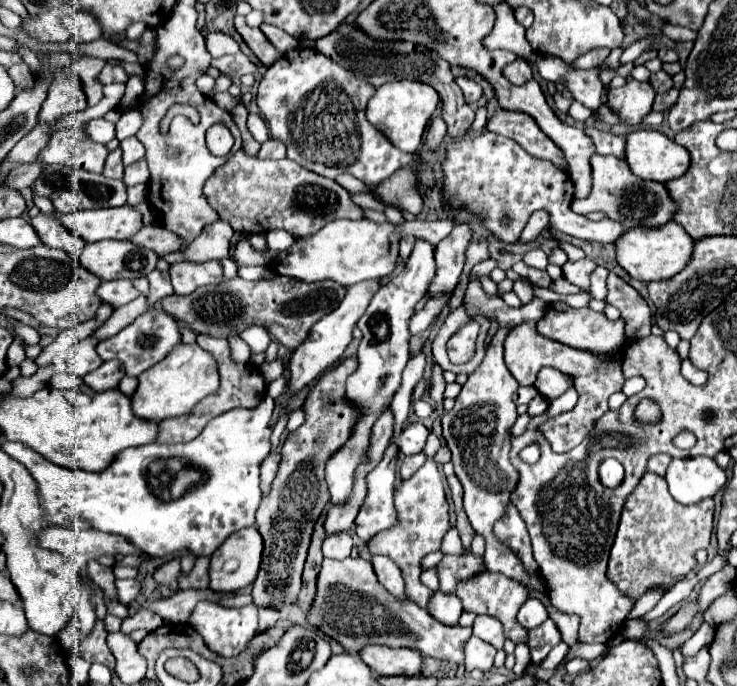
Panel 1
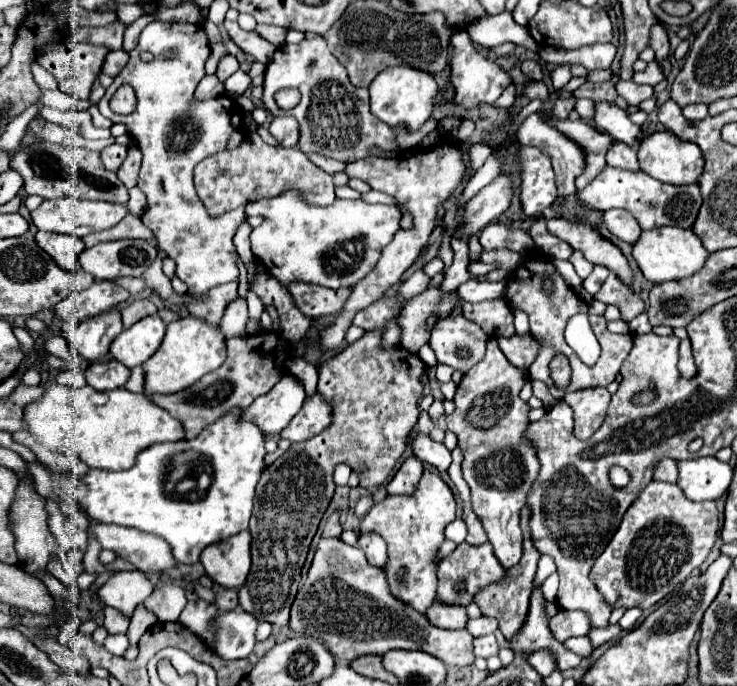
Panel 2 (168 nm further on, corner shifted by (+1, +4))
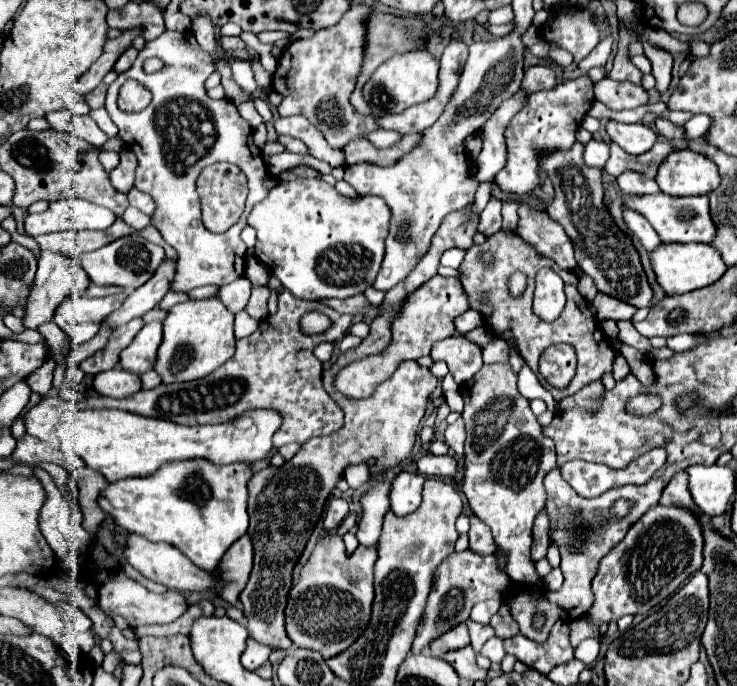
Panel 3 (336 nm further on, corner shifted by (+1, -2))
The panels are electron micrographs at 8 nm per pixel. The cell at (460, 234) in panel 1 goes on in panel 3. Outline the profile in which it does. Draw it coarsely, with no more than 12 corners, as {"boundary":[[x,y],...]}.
{"boundary":[[589,76],[531,94],[505,128],[497,186],[537,188],[541,154],[571,148]]}

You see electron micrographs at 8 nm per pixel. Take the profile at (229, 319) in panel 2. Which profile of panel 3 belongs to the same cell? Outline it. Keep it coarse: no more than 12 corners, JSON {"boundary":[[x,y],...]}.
{"boundary":[[247,276],[223,286],[219,298],[231,312],[247,306]]}

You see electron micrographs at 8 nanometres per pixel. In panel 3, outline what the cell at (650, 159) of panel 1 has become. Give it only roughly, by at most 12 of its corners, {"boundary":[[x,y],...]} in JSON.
{"boundary":[[693,150],[665,158],[655,182],[669,196],[701,196],[721,182]]}

